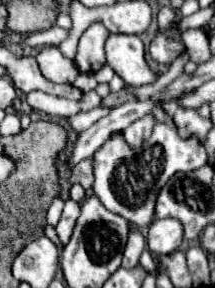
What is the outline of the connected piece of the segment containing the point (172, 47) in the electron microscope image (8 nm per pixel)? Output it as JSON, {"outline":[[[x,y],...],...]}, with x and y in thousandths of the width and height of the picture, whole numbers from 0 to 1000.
{"outline":[[[730,115],[693,156],[693,191],[740,226],[795,226],[851,177],[860,177],[851,142],[795,135],[767,115]]]}

